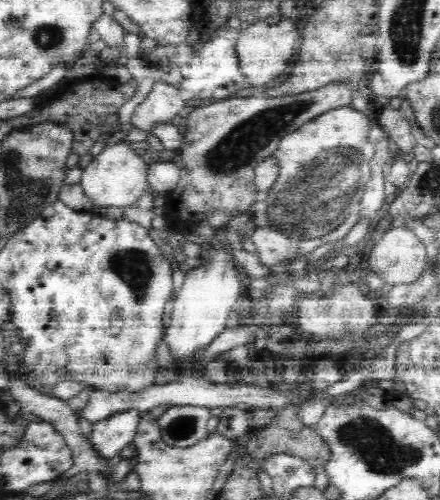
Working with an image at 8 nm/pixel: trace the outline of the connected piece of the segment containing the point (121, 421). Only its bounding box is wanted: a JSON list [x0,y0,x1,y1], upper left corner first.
[91,408,143,461]

